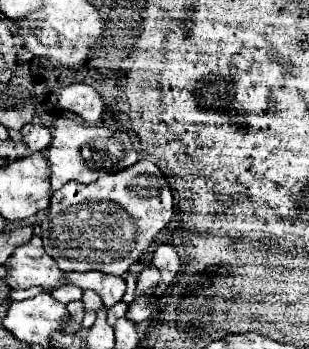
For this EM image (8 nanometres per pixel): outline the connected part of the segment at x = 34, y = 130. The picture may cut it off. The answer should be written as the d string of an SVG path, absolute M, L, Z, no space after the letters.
M31 123L25 125L21 129L21 133L23 133L23 143L27 145L27 153L23 157L29 157L37 151L43 151L51 139L51 131L47 127L33 127Z

